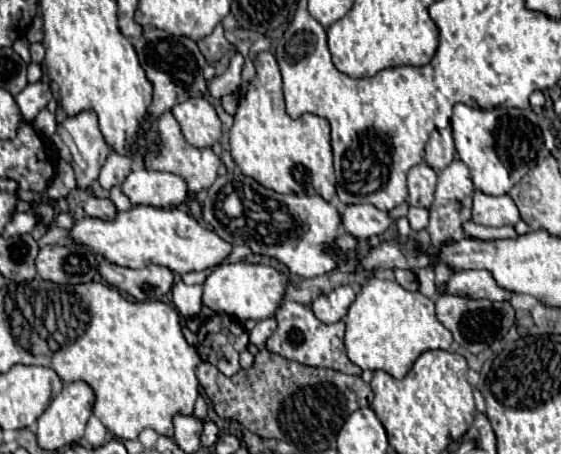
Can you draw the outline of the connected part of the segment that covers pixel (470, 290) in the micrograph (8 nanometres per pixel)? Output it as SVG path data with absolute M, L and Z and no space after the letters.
M482 271L450 275L444 293L470 297L470 299L490 297L490 301L510 299L510 293L506 293L504 289L498 289L498 285L494 285L494 277L490 277L490 273L482 273Z

